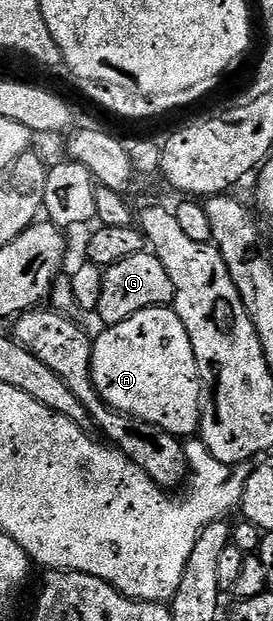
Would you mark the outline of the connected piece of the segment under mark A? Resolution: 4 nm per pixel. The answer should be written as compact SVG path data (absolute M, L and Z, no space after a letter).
M174 306L141 309L141 313L133 313L133 317L129 317L120 323L104 326L102 330L103 332L99 336L97 334L94 336L91 345L91 380L97 389L97 393L107 403L107 406L114 409L114 411L121 412L122 415L132 415L149 425L157 425L162 431L170 435L186 437L186 435L192 434L191 436L194 436L199 430L199 422L203 420L205 388L201 373L197 369L197 357L193 353L193 341L189 341L189 333L185 329L181 317L175 312Z

